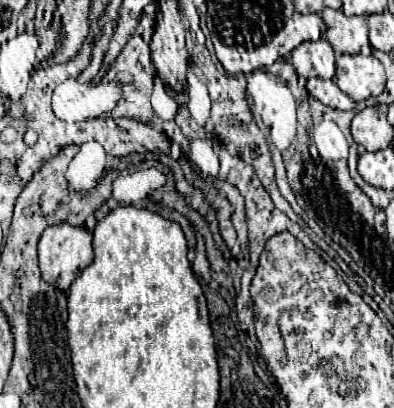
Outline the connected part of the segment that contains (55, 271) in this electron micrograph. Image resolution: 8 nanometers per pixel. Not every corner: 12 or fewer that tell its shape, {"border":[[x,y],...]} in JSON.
{"border":[[48,227],[38,243],[42,279],[68,291],[92,263],[92,233]]}

